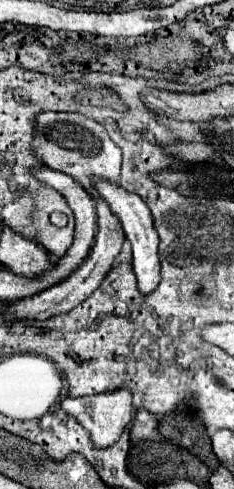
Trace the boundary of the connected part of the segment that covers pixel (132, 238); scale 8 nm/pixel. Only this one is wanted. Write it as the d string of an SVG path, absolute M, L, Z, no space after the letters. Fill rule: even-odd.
M95 180L95 190L109 204L111 212L115 212L115 216L119 218L119 222L123 226L125 238L133 246L133 272L137 276L139 292L143 296L151 294L161 282L161 262L159 262L159 254L157 254L159 236L157 236L155 228L153 228L153 220L151 220L151 212L147 208L147 204L139 196L135 196L133 192L127 192L119 184L113 184L109 180Z

